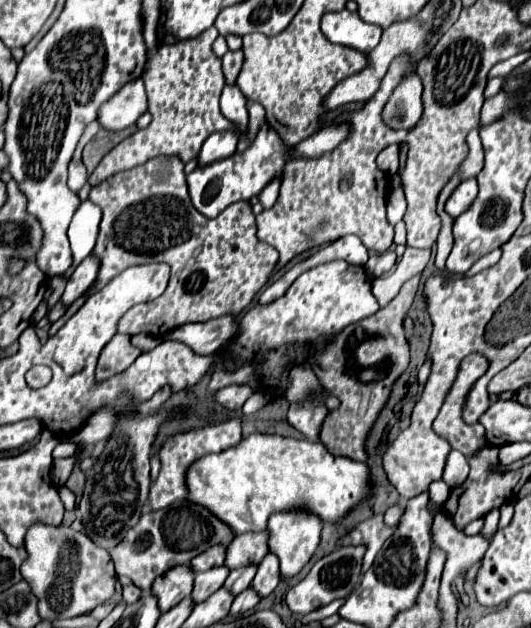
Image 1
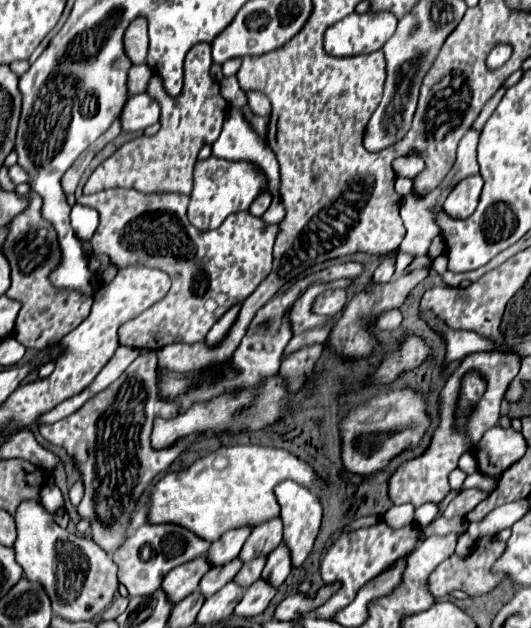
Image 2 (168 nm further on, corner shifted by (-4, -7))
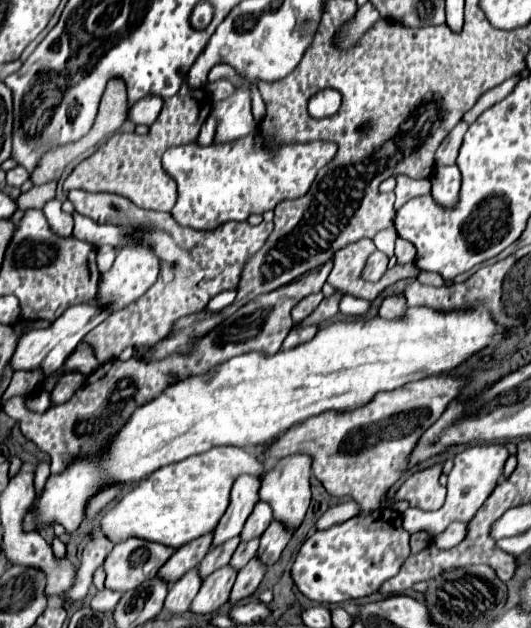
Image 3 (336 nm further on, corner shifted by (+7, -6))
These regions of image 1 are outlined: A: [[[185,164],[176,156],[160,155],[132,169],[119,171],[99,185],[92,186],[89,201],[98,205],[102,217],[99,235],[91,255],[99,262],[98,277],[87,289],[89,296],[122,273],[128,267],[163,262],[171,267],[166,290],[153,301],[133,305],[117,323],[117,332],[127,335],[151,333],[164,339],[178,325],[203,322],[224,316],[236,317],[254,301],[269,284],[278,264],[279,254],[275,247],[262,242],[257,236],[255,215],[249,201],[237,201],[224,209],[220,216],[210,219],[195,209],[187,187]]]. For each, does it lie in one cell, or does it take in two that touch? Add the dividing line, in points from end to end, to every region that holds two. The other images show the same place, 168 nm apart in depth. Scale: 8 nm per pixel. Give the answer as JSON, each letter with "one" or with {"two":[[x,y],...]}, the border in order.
{"A":"one"}

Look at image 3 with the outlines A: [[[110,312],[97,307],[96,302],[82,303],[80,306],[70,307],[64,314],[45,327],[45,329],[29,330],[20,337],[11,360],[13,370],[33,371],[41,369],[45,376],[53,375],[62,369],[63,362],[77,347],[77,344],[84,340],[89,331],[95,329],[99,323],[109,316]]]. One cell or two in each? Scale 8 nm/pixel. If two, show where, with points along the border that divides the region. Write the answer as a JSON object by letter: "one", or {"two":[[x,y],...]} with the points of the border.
{"A":"one"}

